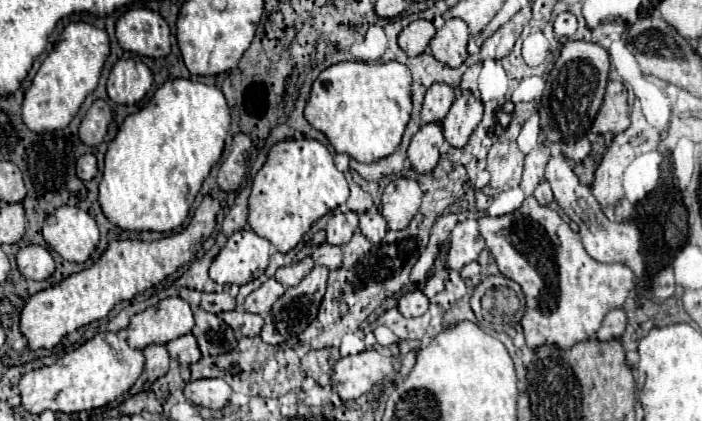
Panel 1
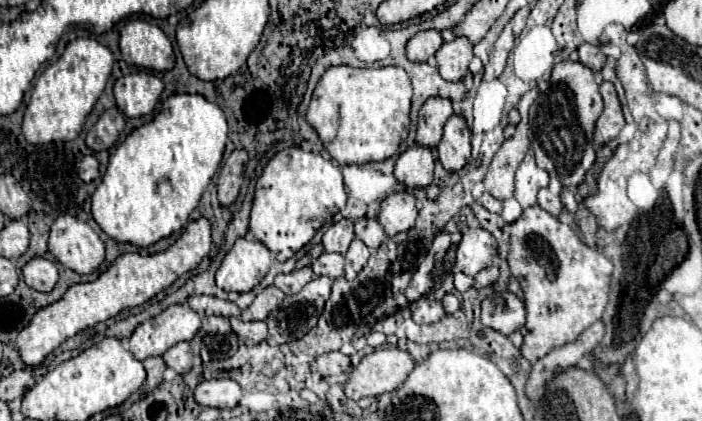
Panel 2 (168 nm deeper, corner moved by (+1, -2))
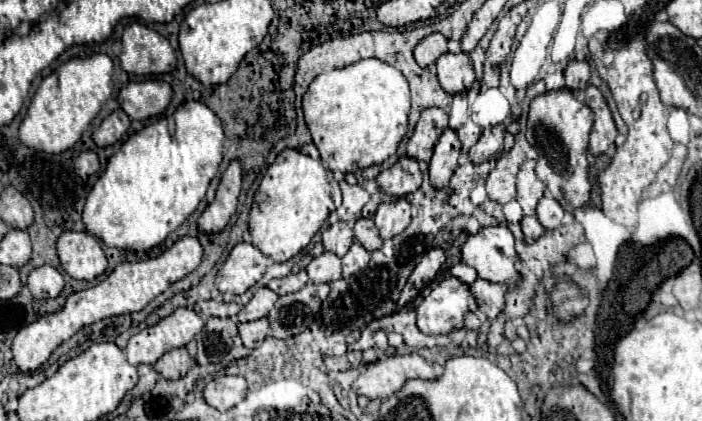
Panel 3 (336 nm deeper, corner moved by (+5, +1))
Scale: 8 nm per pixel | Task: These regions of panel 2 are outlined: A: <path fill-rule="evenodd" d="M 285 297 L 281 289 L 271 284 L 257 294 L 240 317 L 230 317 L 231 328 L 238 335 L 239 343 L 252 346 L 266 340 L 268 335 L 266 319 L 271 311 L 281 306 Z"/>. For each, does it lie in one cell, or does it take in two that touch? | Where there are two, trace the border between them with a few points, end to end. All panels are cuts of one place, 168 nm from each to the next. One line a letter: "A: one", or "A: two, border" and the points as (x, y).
A: two, border (239, 318), (246, 321), (265, 320)

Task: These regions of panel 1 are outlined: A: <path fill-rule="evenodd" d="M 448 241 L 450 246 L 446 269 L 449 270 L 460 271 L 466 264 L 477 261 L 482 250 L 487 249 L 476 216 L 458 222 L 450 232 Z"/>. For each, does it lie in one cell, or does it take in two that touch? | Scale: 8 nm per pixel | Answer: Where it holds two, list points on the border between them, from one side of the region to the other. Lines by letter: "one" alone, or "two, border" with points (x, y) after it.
A: one

